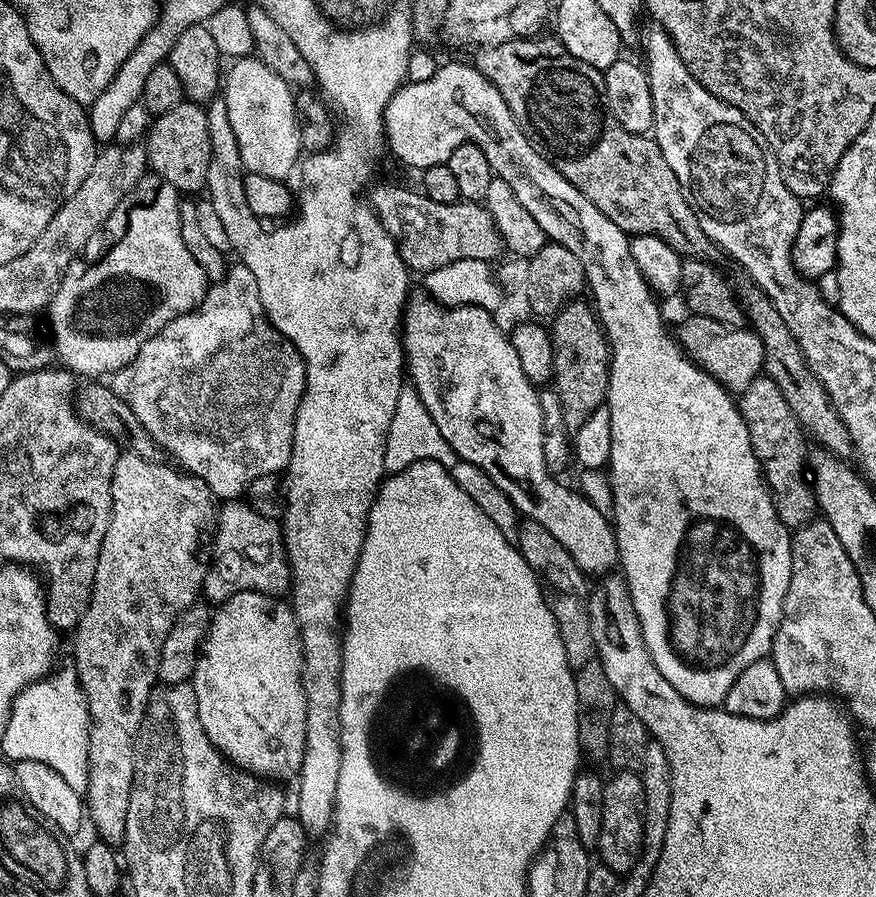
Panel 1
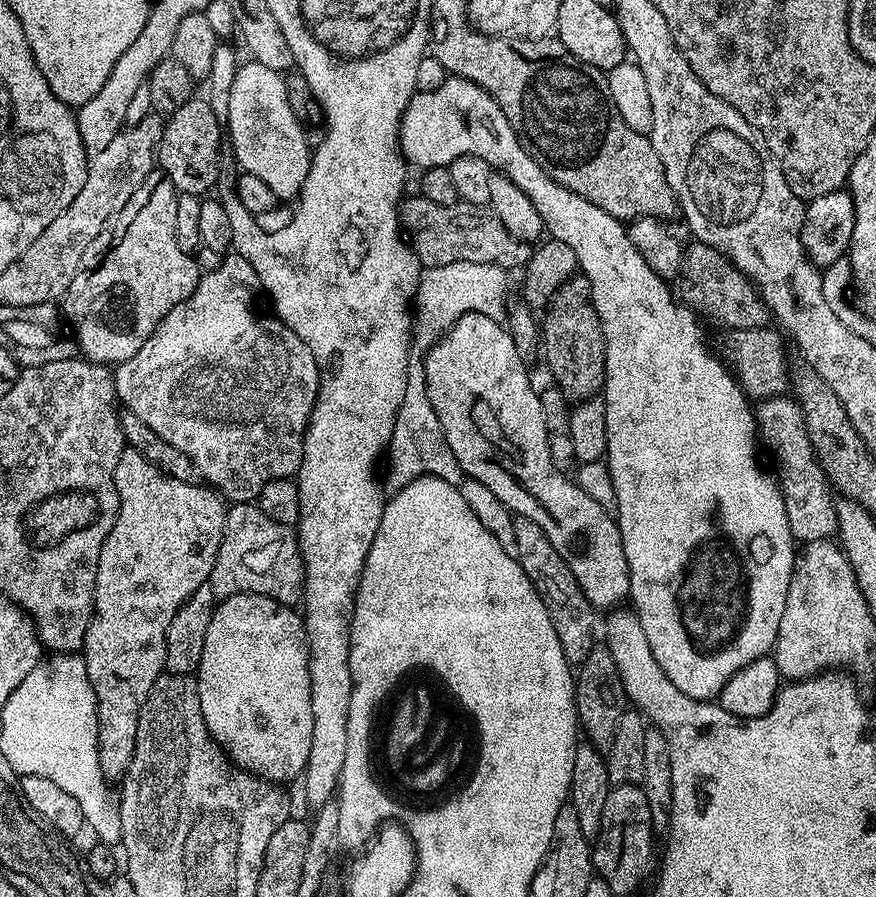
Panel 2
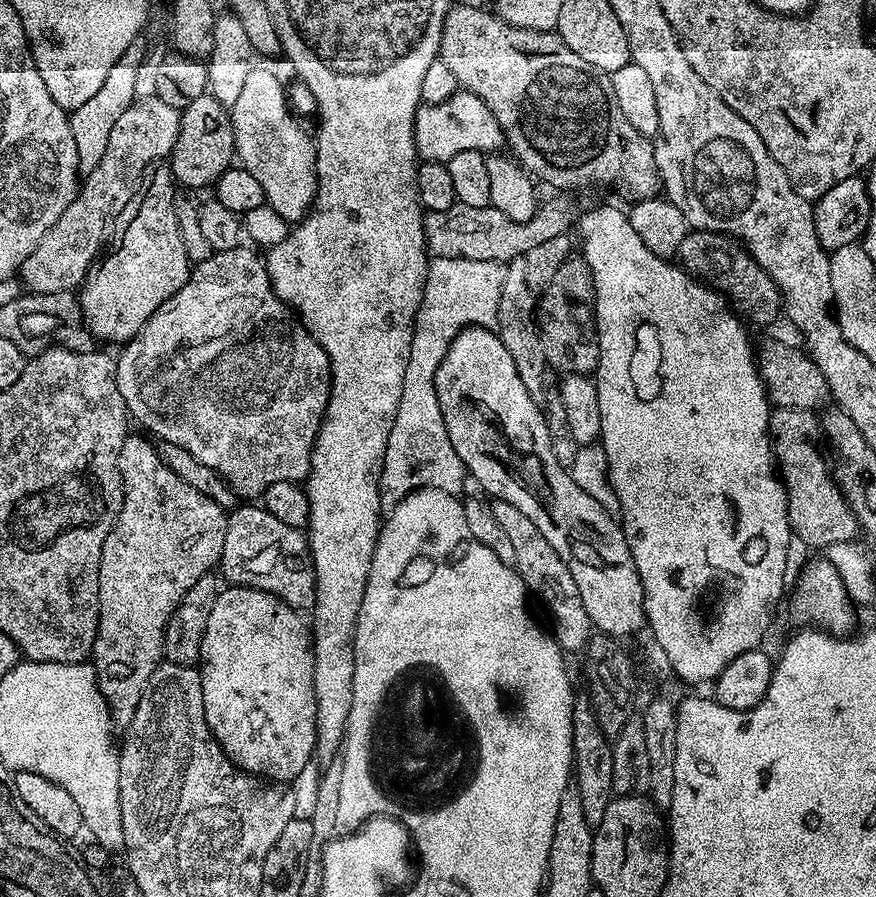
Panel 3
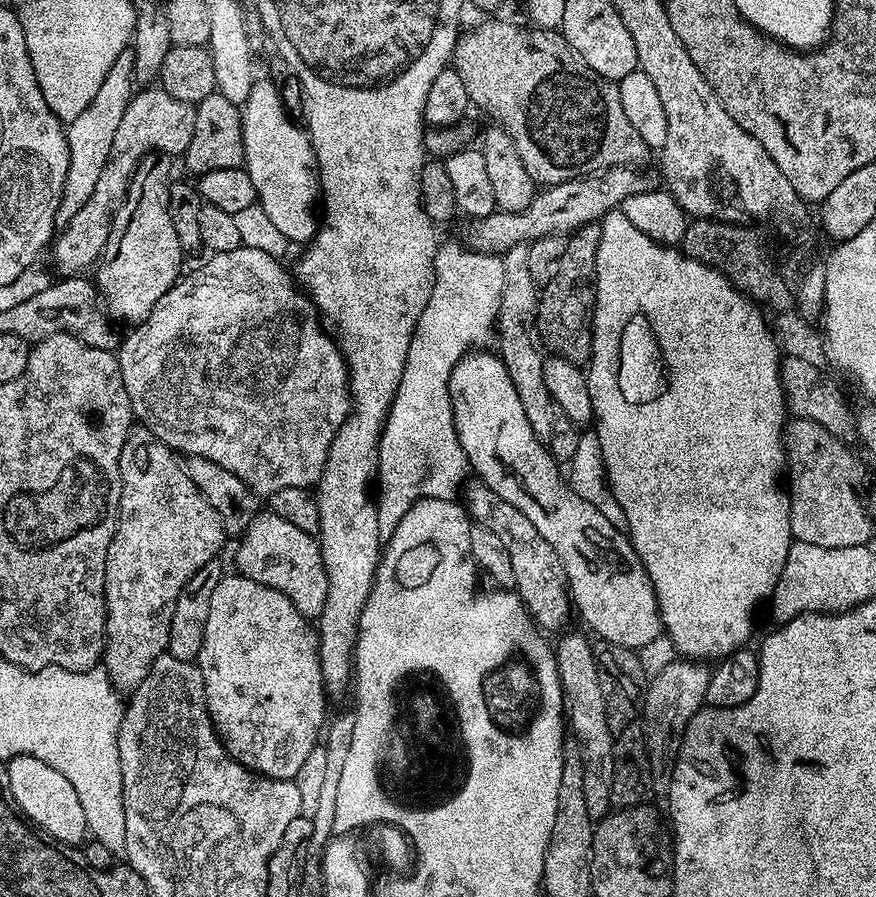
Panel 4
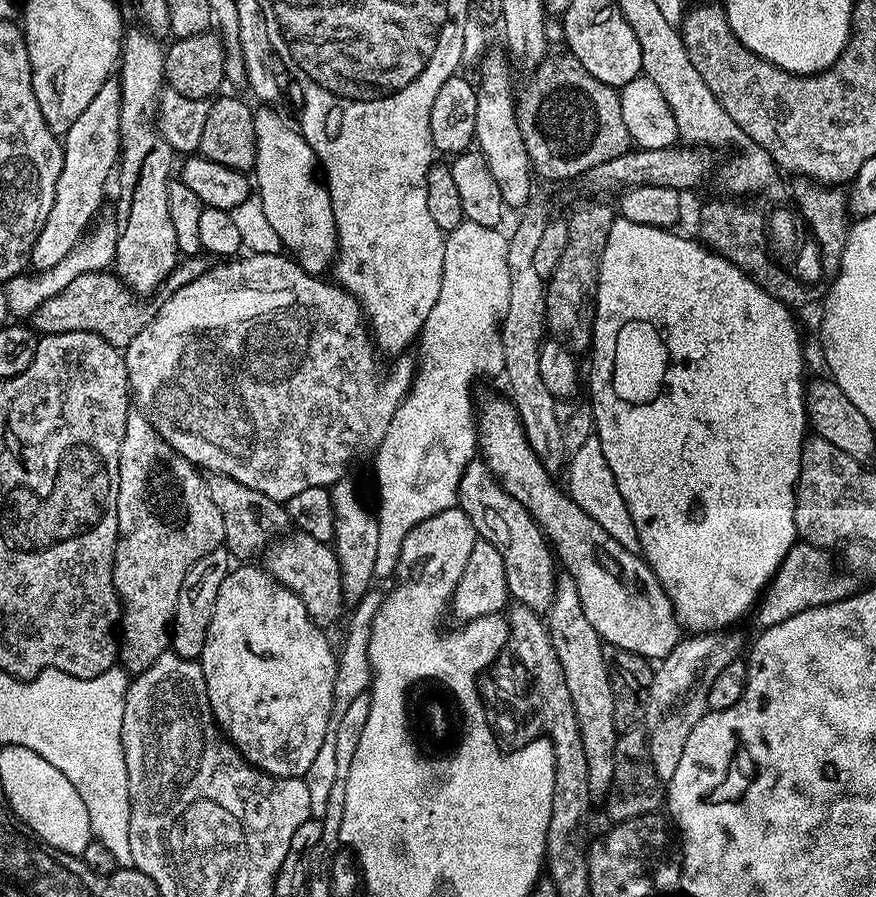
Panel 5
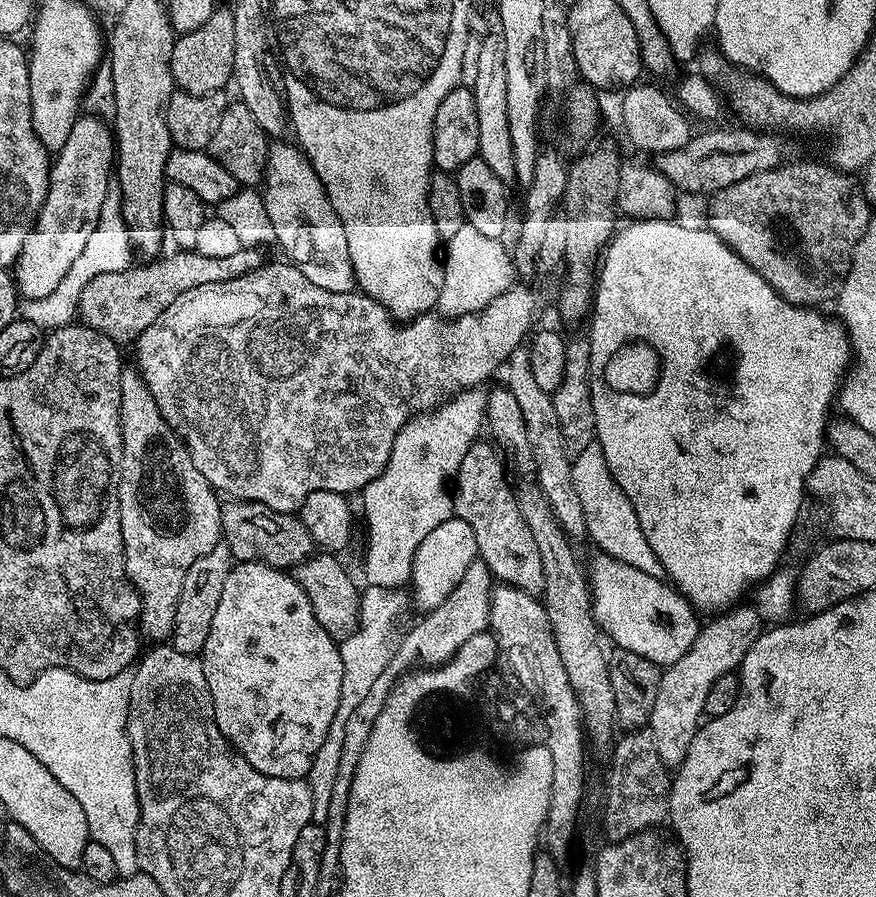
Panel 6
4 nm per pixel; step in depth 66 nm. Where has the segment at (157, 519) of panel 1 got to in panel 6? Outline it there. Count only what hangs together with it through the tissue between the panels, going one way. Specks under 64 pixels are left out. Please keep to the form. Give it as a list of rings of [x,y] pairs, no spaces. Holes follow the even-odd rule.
[[[125,367],[120,374],[120,433],[122,434],[122,462],[120,463],[120,485],[118,486],[118,502],[120,503],[120,521],[122,522],[122,542],[124,543],[124,561],[126,562],[126,574],[130,582],[136,587],[137,594],[140,595],[140,618],[138,627],[140,635],[145,641],[156,640],[152,642],[164,642],[171,637],[172,627],[174,626],[174,614],[178,610],[178,598],[182,594],[182,582],[186,582],[186,574],[202,554],[210,554],[216,544],[221,543],[222,533],[220,531],[220,509],[221,501],[218,499],[216,489],[211,488],[202,478],[198,466],[194,466],[194,458],[190,458],[188,448],[184,441],[168,427],[166,418],[158,410],[158,402],[150,394],[146,386],[144,377],[140,375],[135,367]]]

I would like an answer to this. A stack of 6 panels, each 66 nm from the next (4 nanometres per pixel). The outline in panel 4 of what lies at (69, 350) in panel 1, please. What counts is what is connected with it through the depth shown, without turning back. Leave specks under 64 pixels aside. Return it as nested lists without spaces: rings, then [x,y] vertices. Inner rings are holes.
[[[149,154],[140,159],[140,165],[136,168],[136,172],[132,175],[132,183],[128,186],[128,196],[124,199],[124,205],[116,211],[104,255],[94,268],[94,273],[96,272],[94,283],[102,295],[102,302],[108,314],[121,325],[141,324],[152,313],[154,306],[158,306],[166,290],[173,288],[182,275],[180,263],[186,259],[186,253],[178,242],[174,218],[170,218],[168,197],[170,183],[168,175],[172,172],[172,160],[173,157],[168,154]]]

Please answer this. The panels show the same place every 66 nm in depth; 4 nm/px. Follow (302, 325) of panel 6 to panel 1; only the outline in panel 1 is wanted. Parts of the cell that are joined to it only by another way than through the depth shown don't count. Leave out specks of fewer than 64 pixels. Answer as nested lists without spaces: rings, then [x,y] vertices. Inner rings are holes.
[[[236,262],[233,265],[233,268],[231,265],[225,271],[222,280],[215,281],[209,287],[208,295],[205,296],[199,308],[174,318],[158,335],[150,338],[140,347],[136,357],[126,367],[119,368],[110,376],[110,386],[114,390],[114,394],[121,396],[132,407],[134,414],[138,414],[138,422],[142,422],[142,426],[146,426],[150,438],[154,438],[154,442],[158,442],[158,446],[162,446],[165,453],[183,471],[206,482],[206,486],[210,486],[213,496],[221,501],[243,497],[248,491],[250,482],[254,482],[254,478],[275,476],[287,469],[292,457],[294,418],[298,414],[298,406],[302,402],[302,394],[306,386],[306,366],[302,354],[298,354],[294,342],[290,342],[290,338],[281,334],[264,315],[264,308],[260,305],[258,282],[254,282],[254,274],[250,274],[250,270],[243,262]]]

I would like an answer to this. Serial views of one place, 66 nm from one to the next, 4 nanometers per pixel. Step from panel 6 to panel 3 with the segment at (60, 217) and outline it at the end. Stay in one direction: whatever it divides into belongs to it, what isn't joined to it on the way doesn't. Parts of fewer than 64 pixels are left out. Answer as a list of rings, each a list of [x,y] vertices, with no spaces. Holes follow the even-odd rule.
[[[137,42],[126,46],[122,50],[122,58],[114,62],[110,74],[102,81],[100,89],[94,93],[94,98],[82,106],[71,109],[70,119],[72,121],[72,133],[74,134],[74,146],[78,146],[78,162],[81,173],[87,174],[98,166],[102,159],[102,153],[106,150],[106,145],[110,143],[110,134],[114,126],[118,123],[118,118],[131,104],[135,102],[134,85],[138,79],[138,66],[142,66],[146,48],[143,43]]]

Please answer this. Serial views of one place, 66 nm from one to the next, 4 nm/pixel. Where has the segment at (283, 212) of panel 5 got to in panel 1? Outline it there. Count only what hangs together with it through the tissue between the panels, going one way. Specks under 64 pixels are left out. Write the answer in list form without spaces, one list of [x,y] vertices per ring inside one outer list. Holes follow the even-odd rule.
[[[249,54],[243,59],[237,59],[231,66],[233,68],[229,72],[227,69],[222,80],[222,97],[226,102],[226,111],[230,114],[234,138],[238,138],[238,154],[242,154],[245,169],[254,174],[262,174],[266,178],[287,181],[287,176],[297,171],[302,160],[300,119],[296,116],[294,89],[255,55]]]

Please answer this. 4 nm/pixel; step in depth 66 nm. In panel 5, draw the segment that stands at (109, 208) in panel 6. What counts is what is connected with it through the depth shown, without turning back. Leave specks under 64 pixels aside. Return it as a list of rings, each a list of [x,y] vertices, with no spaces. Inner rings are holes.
[[[112,218],[102,220],[99,221],[99,224],[101,224],[97,228],[96,233],[94,233],[94,230],[87,239],[77,244],[71,254],[66,258],[62,258],[62,262],[58,266],[51,268],[49,272],[40,275],[31,274],[32,276],[21,274],[3,285],[2,290],[8,299],[8,310],[13,317],[31,317],[32,313],[36,311],[37,306],[46,300],[52,299],[53,296],[56,296],[62,290],[66,290],[66,286],[70,286],[70,282],[74,282],[74,278],[78,278],[87,272],[103,272],[113,267],[116,259],[118,225],[115,219]]]

